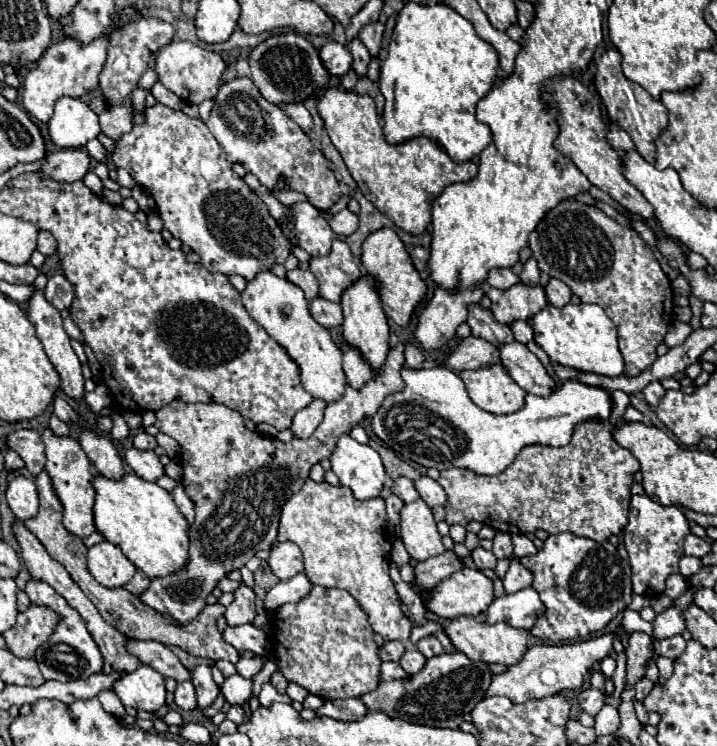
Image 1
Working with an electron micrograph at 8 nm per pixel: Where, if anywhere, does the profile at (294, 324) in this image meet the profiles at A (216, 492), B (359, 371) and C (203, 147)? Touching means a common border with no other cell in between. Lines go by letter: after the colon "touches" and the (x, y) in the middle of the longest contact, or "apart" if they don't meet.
A: touches (339, 398)
B: touches (342, 363)
C: touches (258, 273)

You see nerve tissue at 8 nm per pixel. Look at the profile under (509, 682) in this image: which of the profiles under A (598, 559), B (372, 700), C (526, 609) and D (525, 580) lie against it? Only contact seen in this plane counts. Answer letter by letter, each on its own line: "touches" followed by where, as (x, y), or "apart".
A: touches (566, 641)
B: touches (487, 687)
C: apart
D: apart

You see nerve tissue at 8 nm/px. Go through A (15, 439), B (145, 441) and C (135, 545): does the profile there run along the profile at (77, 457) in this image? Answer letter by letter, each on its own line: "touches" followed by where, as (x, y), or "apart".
A: touches (44, 450)
B: apart
C: touches (92, 503)

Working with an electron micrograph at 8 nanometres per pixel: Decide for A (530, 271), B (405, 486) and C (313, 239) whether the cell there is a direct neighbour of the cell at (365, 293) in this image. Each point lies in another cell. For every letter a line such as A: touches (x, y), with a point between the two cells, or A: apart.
A: apart
B: apart
C: apart

